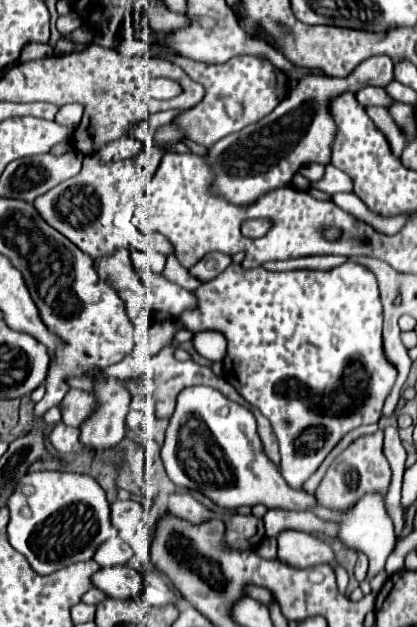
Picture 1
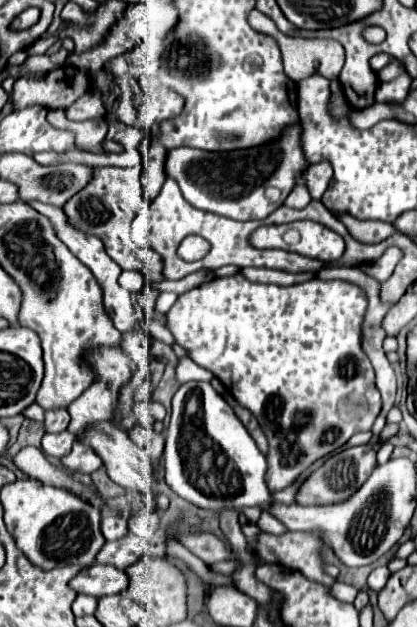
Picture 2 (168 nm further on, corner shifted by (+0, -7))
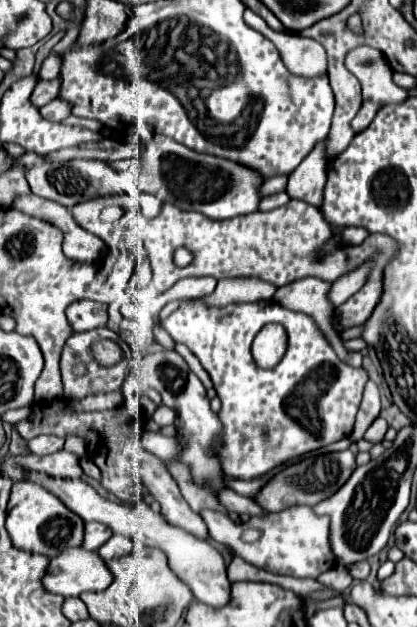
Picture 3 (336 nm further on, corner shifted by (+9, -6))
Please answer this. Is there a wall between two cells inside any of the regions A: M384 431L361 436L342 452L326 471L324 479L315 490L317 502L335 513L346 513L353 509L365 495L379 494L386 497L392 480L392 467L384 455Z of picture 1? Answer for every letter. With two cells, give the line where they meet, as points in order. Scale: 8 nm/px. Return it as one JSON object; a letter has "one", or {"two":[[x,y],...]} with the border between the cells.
{"A":"one"}

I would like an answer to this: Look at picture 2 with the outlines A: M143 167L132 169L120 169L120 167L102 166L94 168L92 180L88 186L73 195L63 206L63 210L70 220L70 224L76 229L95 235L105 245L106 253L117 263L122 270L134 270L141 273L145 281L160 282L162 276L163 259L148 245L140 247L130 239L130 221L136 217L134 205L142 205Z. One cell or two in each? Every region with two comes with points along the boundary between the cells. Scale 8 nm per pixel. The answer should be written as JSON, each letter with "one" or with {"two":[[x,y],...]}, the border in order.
{"A":"one"}

